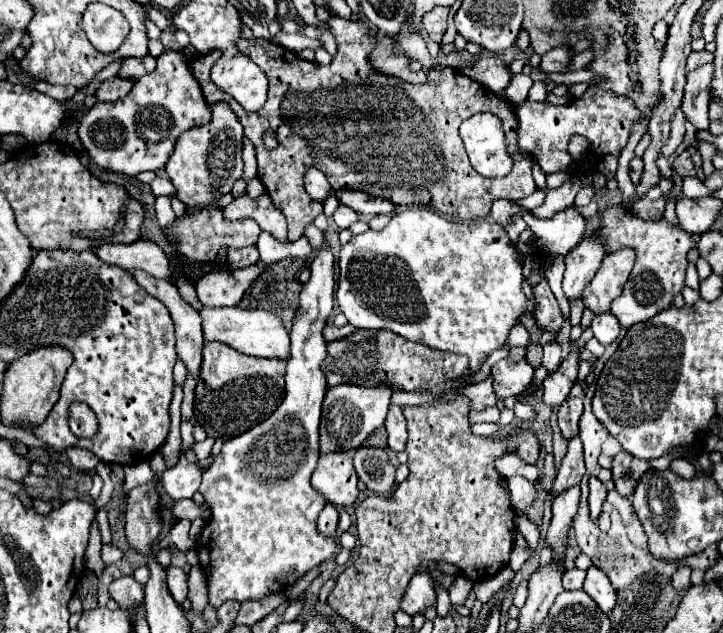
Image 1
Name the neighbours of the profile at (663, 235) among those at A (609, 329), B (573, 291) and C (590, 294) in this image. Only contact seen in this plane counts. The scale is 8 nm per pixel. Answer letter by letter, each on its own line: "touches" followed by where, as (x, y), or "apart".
A: touches (616, 318)
B: touches (603, 240)
C: touches (630, 273)

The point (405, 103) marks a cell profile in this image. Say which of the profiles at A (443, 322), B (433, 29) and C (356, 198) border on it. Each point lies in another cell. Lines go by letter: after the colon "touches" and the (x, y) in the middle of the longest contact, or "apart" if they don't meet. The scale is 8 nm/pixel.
A: touches (445, 216)
B: apart
C: touches (367, 193)

